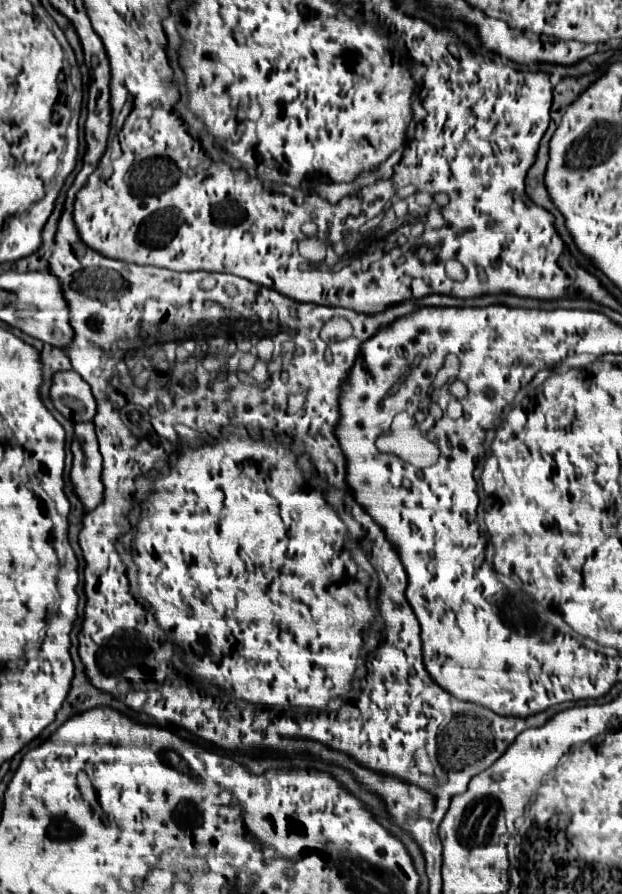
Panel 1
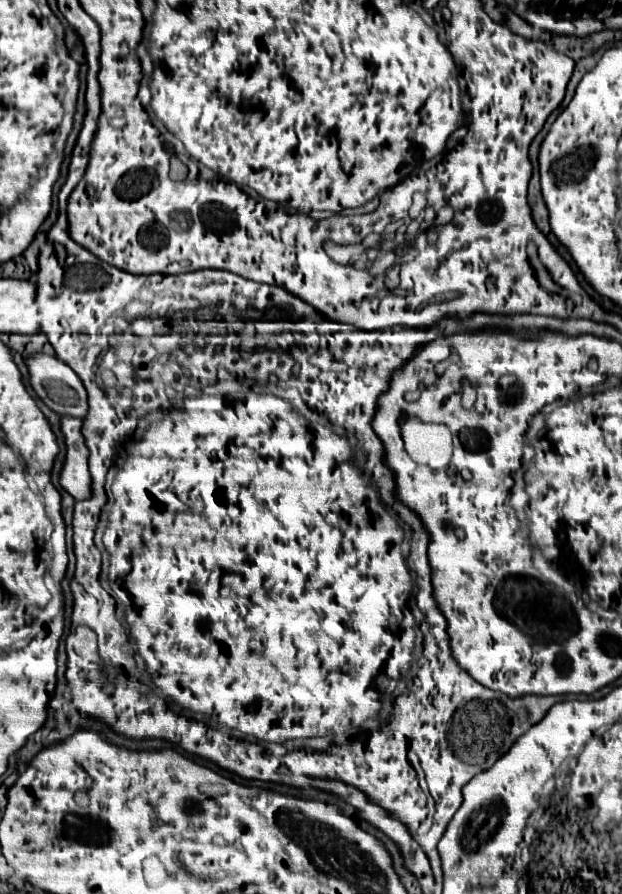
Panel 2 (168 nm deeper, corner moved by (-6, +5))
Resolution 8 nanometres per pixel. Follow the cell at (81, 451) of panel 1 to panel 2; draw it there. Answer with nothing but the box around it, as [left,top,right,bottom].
[61,417,91,501]

